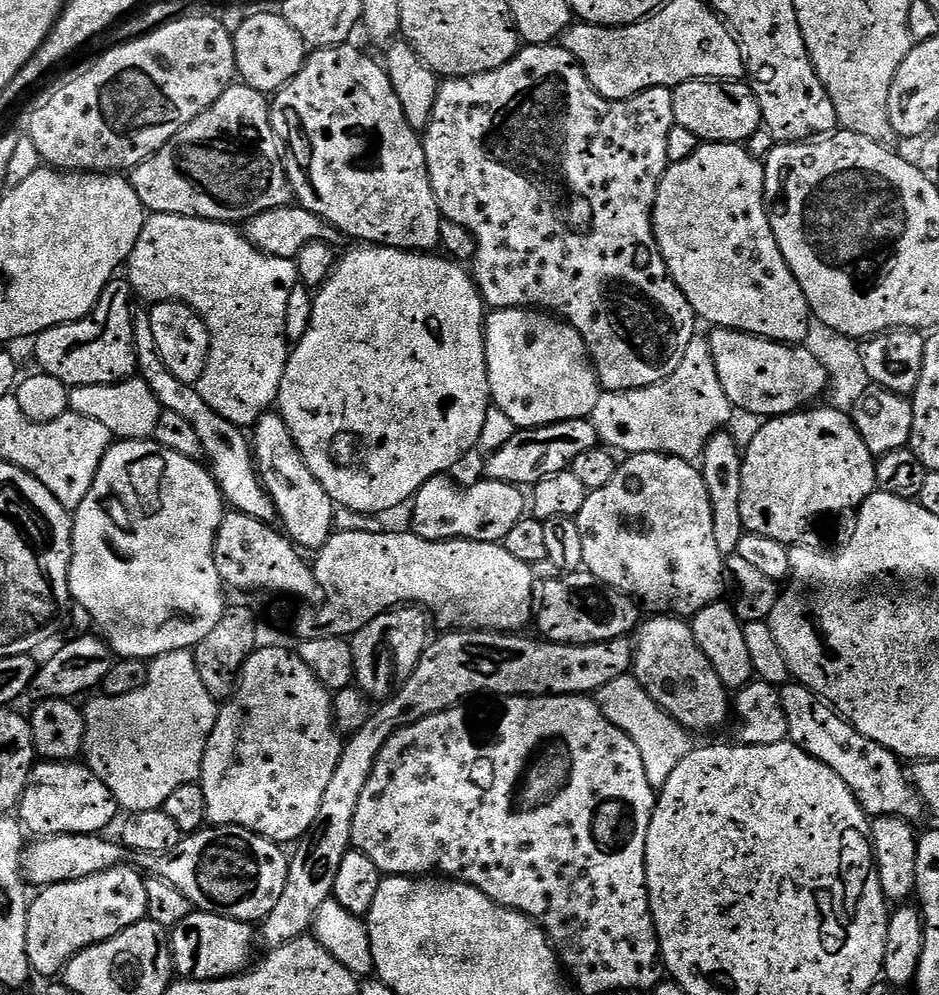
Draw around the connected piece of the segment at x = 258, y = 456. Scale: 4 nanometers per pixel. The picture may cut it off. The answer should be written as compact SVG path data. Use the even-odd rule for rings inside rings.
M276 412L264 413L256 422L252 433L252 445L257 469L268 493L275 502L279 523L288 538L302 550L317 551L328 541L334 531L336 505L322 489L318 478L306 466L297 444Z

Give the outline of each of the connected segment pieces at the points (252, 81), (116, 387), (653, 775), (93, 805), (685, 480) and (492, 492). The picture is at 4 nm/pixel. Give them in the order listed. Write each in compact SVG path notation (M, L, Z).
M253 11L234 35L236 41L236 70L248 87L265 94L275 94L302 70L306 45L298 30L286 22L283 14Z
M139 378L124 380L120 384L99 384L72 388L68 393L68 407L82 418L102 422L116 440L146 440L156 435L162 411L154 390Z
M635 675L614 678L614 682L606 682L594 699L599 704L604 717L618 730L628 733L628 737L638 746L638 754L642 754L642 766L646 766L646 778L650 778L650 786L659 790L666 786L666 778L674 774L678 762L686 758L694 747L693 733L679 724L670 713L657 704L651 691Z
M44 760L28 775L26 790L18 805L18 819L33 837L94 836L115 825L118 805L110 786L94 774L87 763Z
M638 452L627 457L628 460L617 467L614 478L602 486L602 490L589 492L582 510L574 517L578 526L578 534L582 534L583 567L598 577L604 584L625 592L641 605L653 604L656 610L664 614L675 614L680 618L691 618L701 612L706 606L717 603L724 592L726 584L726 553L718 546L718 538L714 534L714 510L710 502L710 494L706 490L703 471L695 463L683 460L677 456L667 456L664 452Z
M447 475L430 478L411 501L411 531L427 540L477 540L491 544L502 542L510 529L526 515L526 496L519 487L506 482L480 478L477 484L463 488Z

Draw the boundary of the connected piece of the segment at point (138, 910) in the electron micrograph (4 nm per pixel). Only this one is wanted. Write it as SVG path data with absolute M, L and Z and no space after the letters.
M121 862L114 868L107 868L102 870L98 874L90 874L86 878L78 878L77 880L68 880L65 884L49 884L47 886L41 887L40 892L31 897L30 903L28 905L28 957L32 963L33 973L39 974L40 972L44 976L52 976L48 978L56 978L63 973L64 968L70 963L72 959L82 950L89 948L91 944L101 944L106 942L110 938L114 938L122 930L126 930L130 926L134 926L140 920L147 917L148 911L146 910L146 879L143 875L139 876L132 868L127 868L127 863Z

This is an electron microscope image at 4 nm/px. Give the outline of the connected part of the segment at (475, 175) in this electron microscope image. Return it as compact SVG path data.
M534 44L521 47L516 57L498 70L490 70L477 76L453 76L445 79L438 90L428 131L422 136L430 182L441 217L450 222L458 222L458 226L466 226L476 243L476 253L470 261L470 275L480 289L480 297L485 305L492 310L543 310L545 313L555 314L565 324L578 330L578 334L582 334L586 342L588 354L592 357L592 366L600 379L601 389L605 392L629 392L635 388L654 386L670 378L670 374L674 374L674 370L682 366L682 358L686 358L686 346L690 346L690 342L698 335L697 314L690 306L686 294L668 272L656 241L656 227L653 224L660 183L670 167L666 141L670 138L670 130L674 125L676 119L672 88L651 88L628 100L607 100L594 90L584 73L584 67L563 46Z

